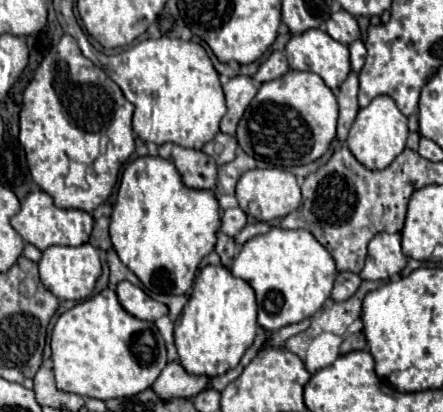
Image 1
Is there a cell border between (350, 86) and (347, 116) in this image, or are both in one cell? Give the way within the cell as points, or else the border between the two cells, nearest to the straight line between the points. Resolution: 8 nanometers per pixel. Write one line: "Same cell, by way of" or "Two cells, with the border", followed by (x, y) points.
Same cell, by way of (349, 114)

